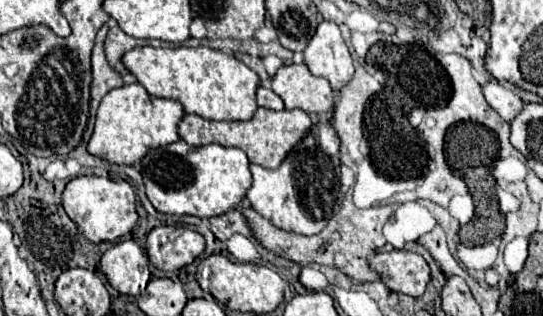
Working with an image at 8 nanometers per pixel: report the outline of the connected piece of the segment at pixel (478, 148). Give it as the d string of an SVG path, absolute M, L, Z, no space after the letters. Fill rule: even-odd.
M457 123L449 129L447 133L447 163L451 167L451 171L463 177L463 181L469 187L469 193L475 201L475 217L471 219L471 223L463 225L459 231L461 237L461 245L465 247L475 247L475 245L485 245L491 243L493 239L501 237L505 231L505 215L499 209L499 201L497 201L497 193L495 193L495 177L491 175L493 167L495 167L495 155L499 153L499 143L497 137L491 129L483 127L481 123Z

